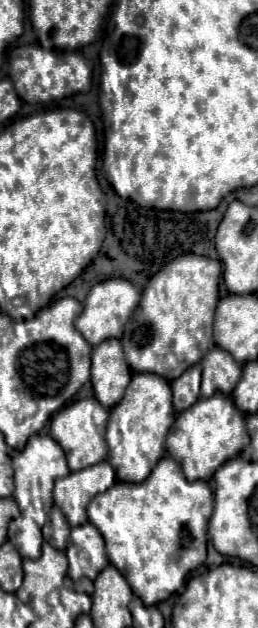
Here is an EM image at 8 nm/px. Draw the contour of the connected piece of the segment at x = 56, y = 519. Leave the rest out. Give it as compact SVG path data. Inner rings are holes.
M53 506L53 510L49 512L47 524L43 526L43 538L47 544L55 546L57 550L65 550L67 542L69 542L69 534L71 534L71 526L67 522L67 518L63 518L63 512Z

